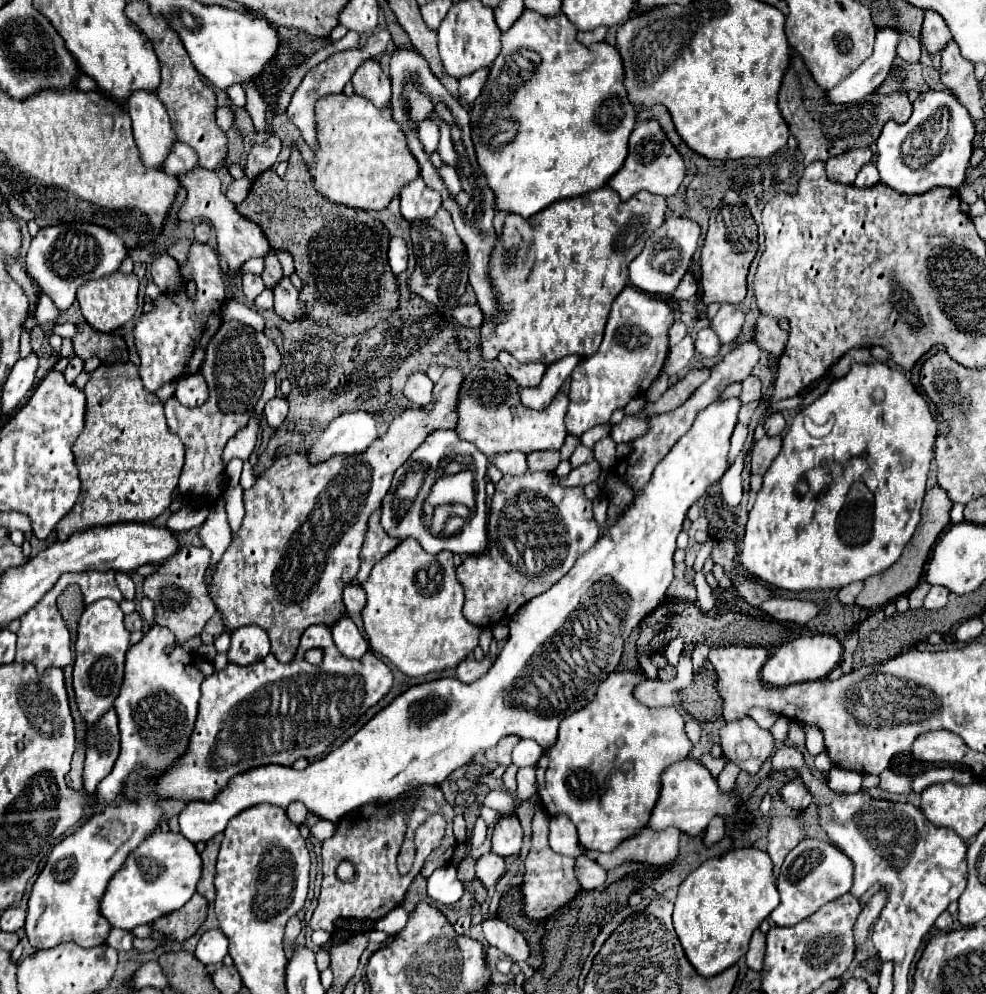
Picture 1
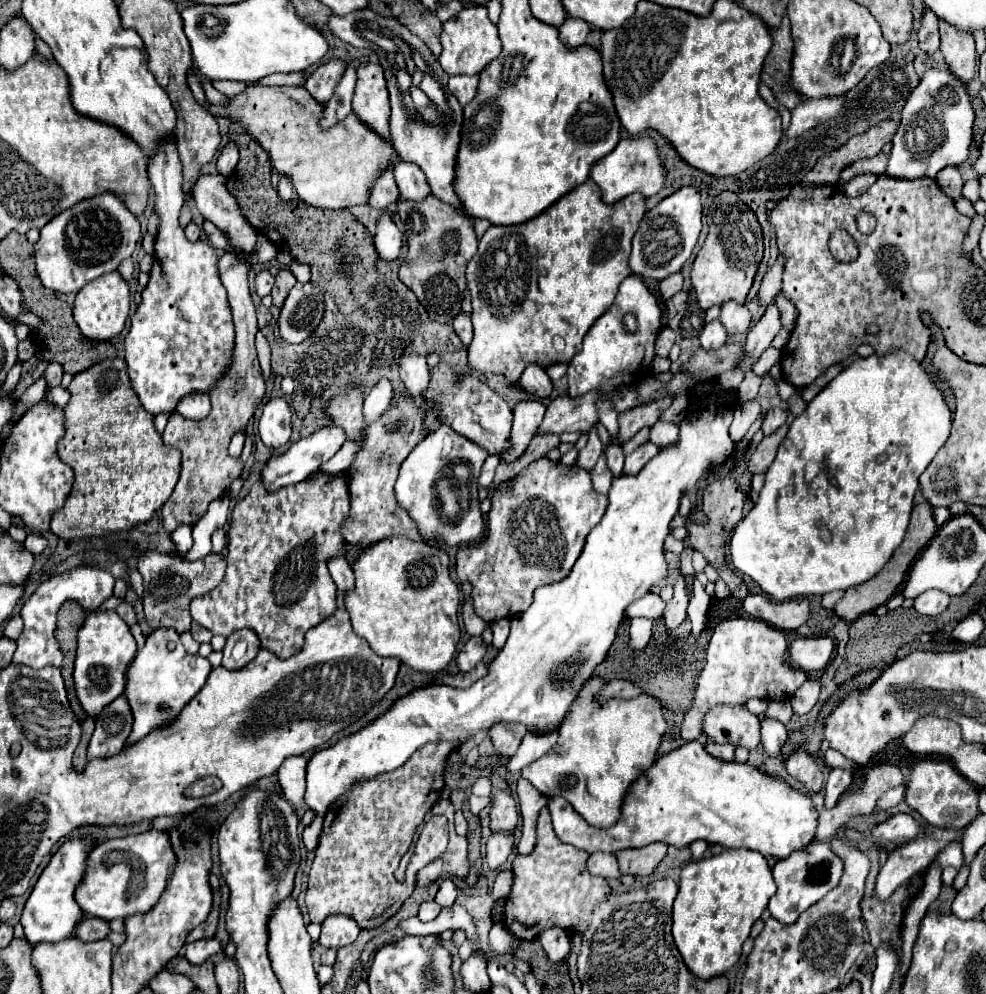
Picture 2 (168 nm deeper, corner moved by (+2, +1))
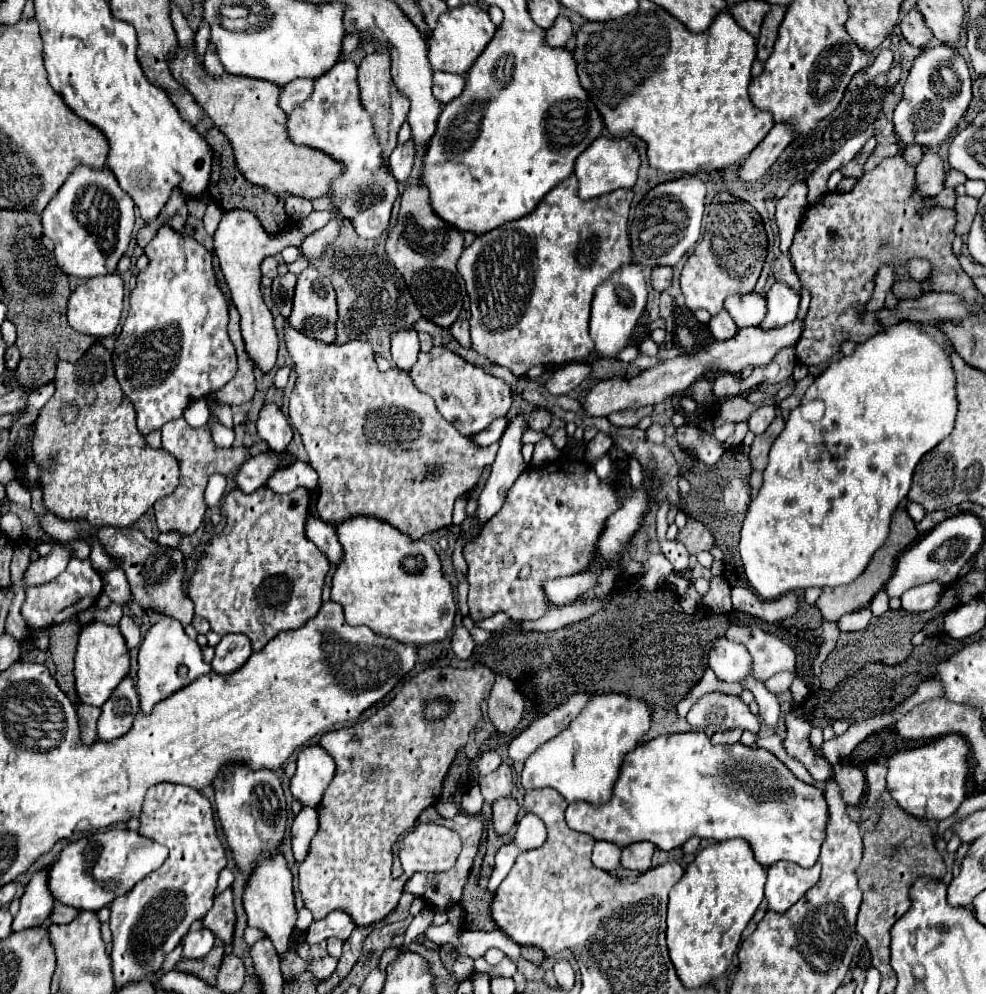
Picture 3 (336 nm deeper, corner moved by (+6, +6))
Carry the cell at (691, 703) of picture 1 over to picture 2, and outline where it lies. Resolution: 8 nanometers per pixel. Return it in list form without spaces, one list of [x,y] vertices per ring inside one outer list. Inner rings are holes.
[[[624,619],[620,623],[620,629],[616,631],[616,639],[612,643],[612,649],[608,649],[608,657],[596,667],[596,673],[592,677],[600,677],[604,681],[610,679],[624,679],[634,685],[640,685],[644,693],[656,697],[662,707],[666,707],[672,713],[684,713],[694,697],[696,681],[700,677],[700,669],[704,667],[704,653],[708,647],[708,641],[712,637],[712,629],[716,627],[714,621],[710,621],[700,635],[688,635],[686,639],[670,639],[668,629],[664,627],[662,619],[656,619],[654,631],[650,637],[650,643],[644,651],[636,653],[628,643],[628,627],[630,619]]]

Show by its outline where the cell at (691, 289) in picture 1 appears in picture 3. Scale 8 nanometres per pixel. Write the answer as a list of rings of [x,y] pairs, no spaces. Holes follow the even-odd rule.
[[[660,266],[652,270],[652,286],[656,292],[664,292],[672,282],[672,268]]]

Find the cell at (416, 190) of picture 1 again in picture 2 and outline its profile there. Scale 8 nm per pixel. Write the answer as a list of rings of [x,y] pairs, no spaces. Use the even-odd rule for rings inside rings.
[[[396,161],[392,169],[394,169],[398,189],[400,189],[400,199],[422,201],[430,193],[430,187],[426,183],[424,173],[414,163]]]

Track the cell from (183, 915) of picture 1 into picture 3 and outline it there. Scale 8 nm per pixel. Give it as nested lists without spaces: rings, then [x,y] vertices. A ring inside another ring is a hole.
[[[226,888],[220,892],[214,900],[212,910],[202,918],[204,928],[208,928],[214,936],[218,936],[224,944],[232,942],[232,932],[234,932],[234,906],[232,906],[232,890]]]

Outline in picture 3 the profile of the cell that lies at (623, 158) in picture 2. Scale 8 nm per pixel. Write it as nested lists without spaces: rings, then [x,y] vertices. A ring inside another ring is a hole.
[[[600,136],[576,160],[574,174],[578,176],[578,182],[580,182],[578,196],[582,200],[592,200],[592,198],[610,194],[618,188],[632,188],[638,178],[638,170],[640,170],[640,154],[634,144],[626,140],[614,140],[614,138]]]

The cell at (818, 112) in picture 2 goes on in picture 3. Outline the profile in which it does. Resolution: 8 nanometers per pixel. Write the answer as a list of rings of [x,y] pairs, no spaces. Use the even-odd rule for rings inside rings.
[[[776,122],[774,128],[768,132],[768,136],[752,150],[752,154],[740,164],[740,178],[742,180],[756,180],[760,178],[780,156],[780,152],[794,140],[792,138],[792,124],[788,122]]]

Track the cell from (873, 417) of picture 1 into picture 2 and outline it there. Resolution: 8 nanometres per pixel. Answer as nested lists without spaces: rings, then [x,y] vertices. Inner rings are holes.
[[[896,349],[890,355],[878,357],[878,355],[870,355],[866,359],[856,359],[852,365],[848,365],[846,369],[842,369],[818,395],[816,399],[812,399],[812,403],[808,403],[806,411],[802,415],[798,415],[792,425],[790,431],[786,435],[786,439],[782,441],[778,455],[774,459],[774,463],[770,465],[770,469],[766,471],[766,483],[758,495],[756,505],[752,507],[752,511],[738,523],[732,541],[730,541],[730,555],[732,555],[732,565],[740,571],[750,575],[758,587],[770,595],[774,601],[788,601],[794,597],[804,597],[804,595],[824,595],[836,589],[848,589],[848,587],[856,587],[864,581],[868,581],[870,577],[874,577],[884,565],[886,561],[892,557],[892,553],[896,551],[896,547],[902,543],[906,527],[908,527],[908,519],[910,519],[910,511],[912,511],[912,501],[914,501],[914,493],[918,489],[918,477],[922,475],[922,471],[928,467],[928,463],[934,459],[934,455],[938,453],[938,449],[946,443],[948,435],[950,435],[950,425],[952,425],[952,413],[944,401],[942,391],[936,387],[936,383],[932,381],[932,375],[920,365],[920,361],[916,361],[910,353]],[[810,459],[818,459],[822,463],[822,471],[818,473],[816,479],[806,481],[804,479],[804,467]]]

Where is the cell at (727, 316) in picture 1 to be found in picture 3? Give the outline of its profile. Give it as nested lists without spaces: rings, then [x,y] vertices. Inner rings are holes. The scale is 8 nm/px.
[[[744,294],[744,296],[728,296],[724,302],[724,310],[732,316],[738,328],[742,326],[758,326],[764,318],[766,300],[760,294]]]

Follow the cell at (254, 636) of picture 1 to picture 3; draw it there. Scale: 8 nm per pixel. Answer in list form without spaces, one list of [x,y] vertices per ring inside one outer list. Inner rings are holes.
[[[226,634],[216,646],[212,670],[218,674],[230,674],[238,670],[252,654],[250,638],[246,634]]]

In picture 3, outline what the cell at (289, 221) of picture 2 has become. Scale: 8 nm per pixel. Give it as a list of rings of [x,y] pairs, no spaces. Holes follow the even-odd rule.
[[[210,128],[206,132],[206,142],[210,144],[210,148],[214,150],[214,162],[212,162],[212,176],[210,176],[210,184],[208,184],[208,194],[210,198],[224,210],[230,210],[230,208],[244,208],[244,210],[250,210],[254,212],[264,230],[268,234],[282,234],[288,230],[288,214],[284,210],[284,200],[256,184],[250,184],[242,172],[238,170],[236,162],[234,162],[234,152],[232,152],[232,144],[230,140],[218,130],[218,128]]]

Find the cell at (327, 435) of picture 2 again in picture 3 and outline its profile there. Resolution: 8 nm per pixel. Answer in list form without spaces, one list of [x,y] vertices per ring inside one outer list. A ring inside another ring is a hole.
[[[266,450],[266,452],[260,452],[258,456],[250,458],[246,464],[242,464],[240,472],[236,472],[238,488],[244,490],[244,492],[254,492],[254,490],[266,486],[268,478],[276,470],[288,466],[290,458],[294,458],[294,454],[290,450],[282,450],[282,452]]]

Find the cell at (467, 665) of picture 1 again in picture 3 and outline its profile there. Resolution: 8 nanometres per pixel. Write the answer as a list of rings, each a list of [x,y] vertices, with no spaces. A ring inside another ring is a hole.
[[[464,626],[454,630],[454,634],[452,634],[452,650],[454,650],[454,654],[456,654],[458,658],[468,660],[470,654],[472,654],[472,650],[474,650],[474,646],[476,646],[476,644],[474,644],[470,632],[468,632]]]

